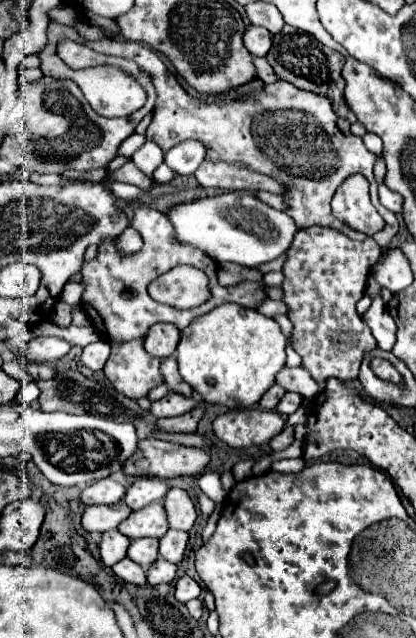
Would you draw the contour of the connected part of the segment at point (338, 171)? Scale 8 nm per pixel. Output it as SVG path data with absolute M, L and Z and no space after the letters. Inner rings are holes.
M50 23L48 25L48 47L38 55L42 59L42 73L48 77L54 75L74 75L74 71L58 57L56 47L62 39L72 39L76 43L84 43L86 47L106 53L106 55L120 55L134 59L142 69L146 69L156 85L158 91L158 107L154 107L154 119L146 129L146 139L154 141L162 151L168 151L170 147L178 145L186 139L198 139L206 145L208 157L222 159L222 161L238 161L250 167L252 171L270 175L272 179L286 185L290 191L284 197L288 203L288 215L296 221L298 227L330 227L338 229L344 235L348 235L354 241L364 241L364 233L356 233L354 229L346 227L340 219L332 215L330 201L334 191L344 183L344 179L352 173L360 173L370 181L370 197L372 203L378 205L380 215L386 221L386 227L378 231L372 239L386 249L392 241L392 237L398 233L398 219L392 211L384 209L378 201L378 183L374 181L374 161L376 155L370 153L360 137L354 137L350 133L350 123L342 117L338 117L332 111L332 105L326 97L302 91L288 81L276 81L272 85L266 85L262 91L252 93L240 101L222 101L222 103L204 103L196 97L190 97L176 81L176 77L168 71L168 67L158 59L158 55L138 43L130 41L118 41L118 39L104 39L104 41L86 41L82 35L76 33L76 29Z

